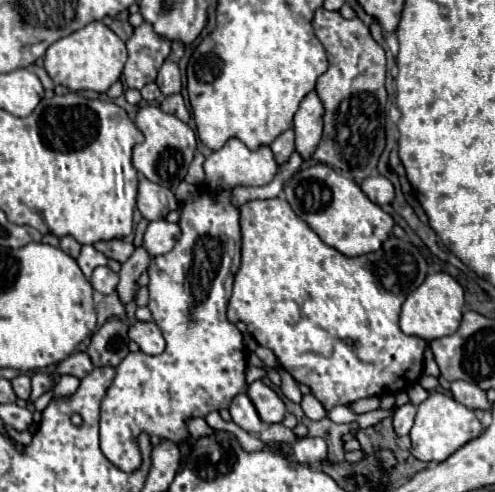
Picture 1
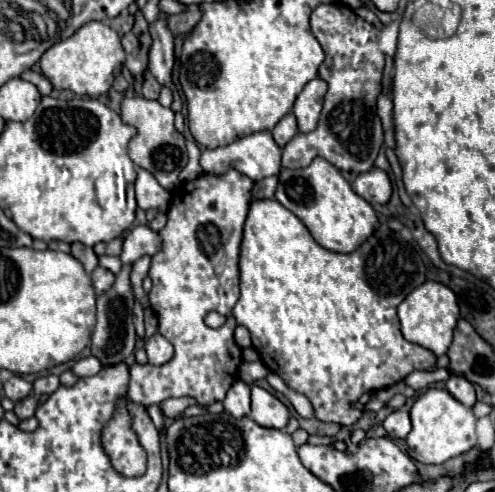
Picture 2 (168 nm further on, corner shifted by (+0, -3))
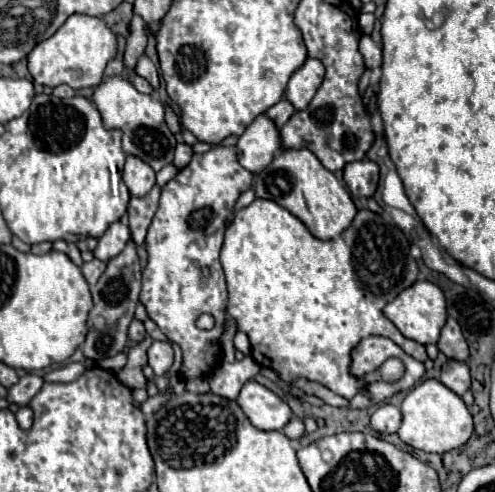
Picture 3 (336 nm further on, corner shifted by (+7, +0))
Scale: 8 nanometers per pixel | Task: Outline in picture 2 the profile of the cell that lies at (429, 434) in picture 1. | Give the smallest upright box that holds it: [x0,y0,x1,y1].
[406,388,476,464]

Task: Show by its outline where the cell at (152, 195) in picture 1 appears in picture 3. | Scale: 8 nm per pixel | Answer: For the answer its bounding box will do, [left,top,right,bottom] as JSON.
[123,155,155,197]

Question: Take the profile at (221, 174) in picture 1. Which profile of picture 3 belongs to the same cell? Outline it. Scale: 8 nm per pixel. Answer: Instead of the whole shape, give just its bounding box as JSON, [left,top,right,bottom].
[237,115,281,173]

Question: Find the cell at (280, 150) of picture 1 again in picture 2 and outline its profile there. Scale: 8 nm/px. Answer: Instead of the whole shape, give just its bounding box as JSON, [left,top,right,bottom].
[272,112,298,146]

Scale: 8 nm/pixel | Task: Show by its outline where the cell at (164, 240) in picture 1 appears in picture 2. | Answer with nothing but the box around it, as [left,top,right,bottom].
[120,226,160,264]

